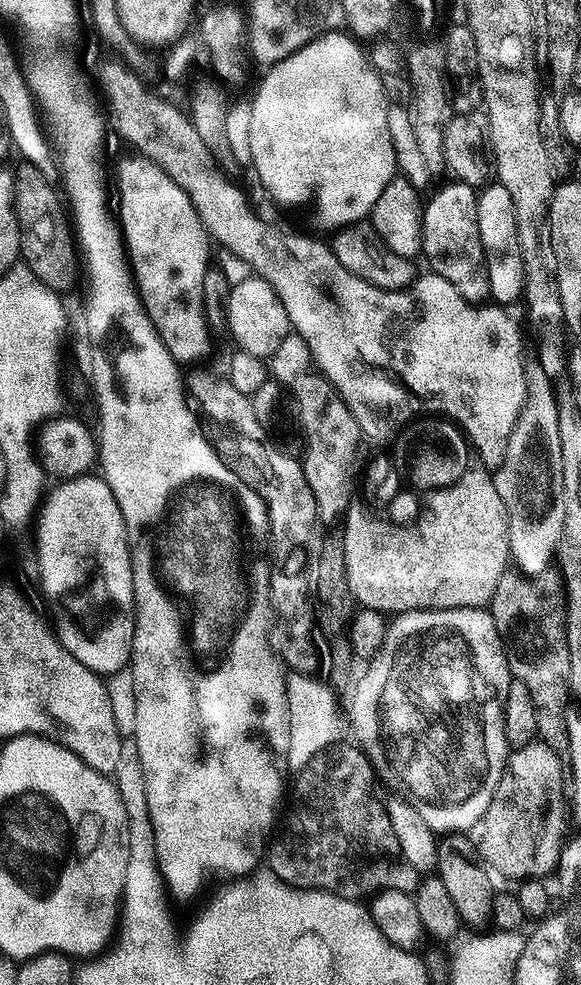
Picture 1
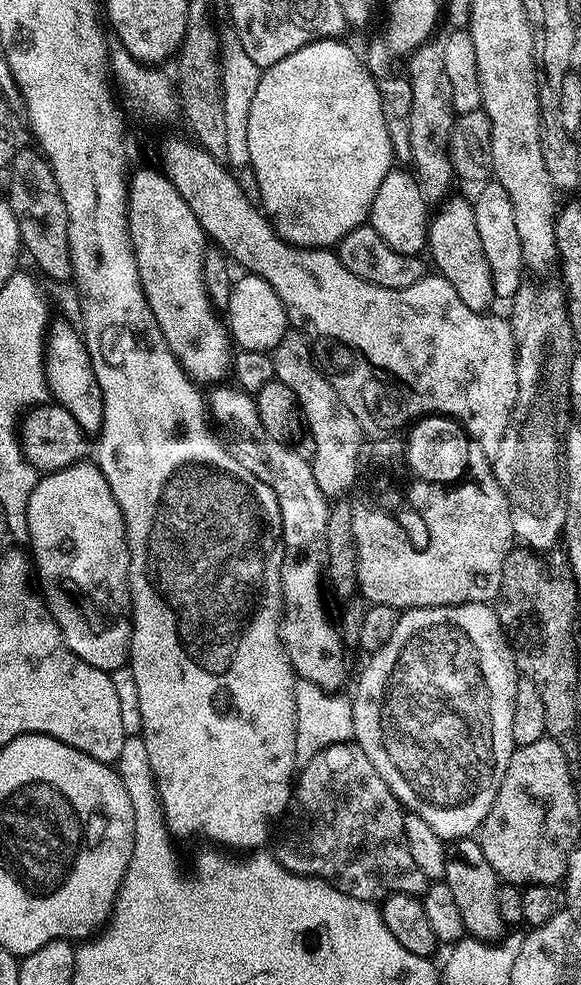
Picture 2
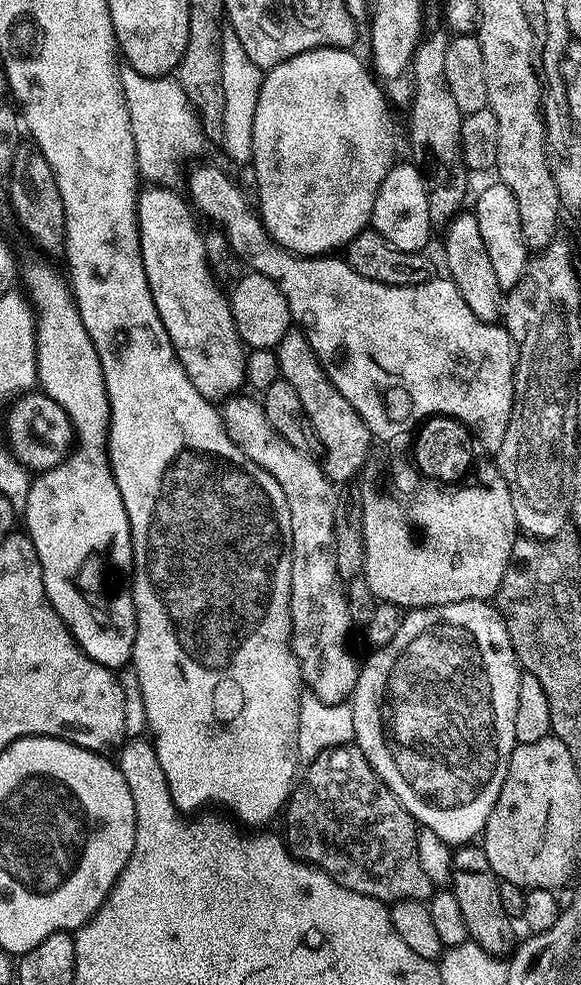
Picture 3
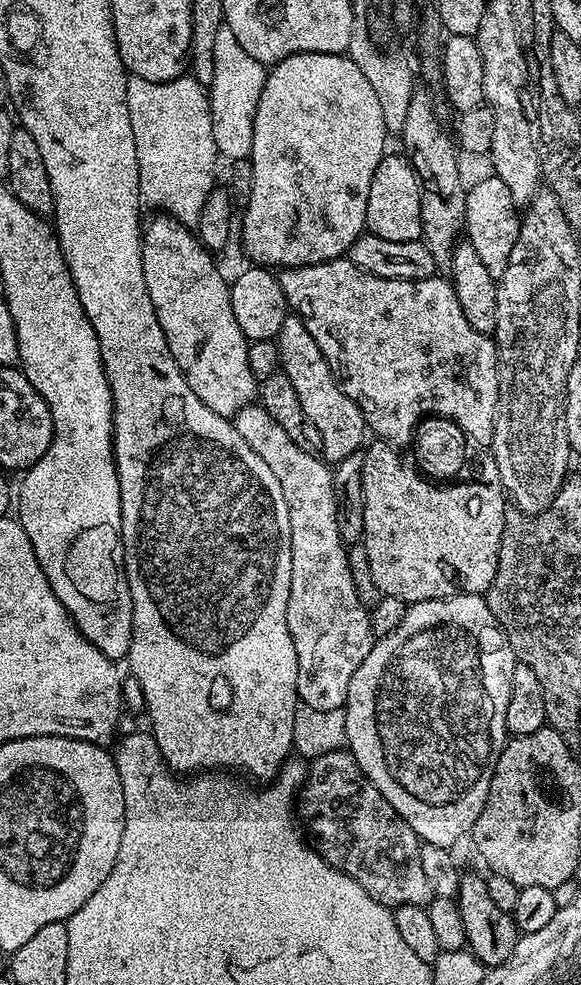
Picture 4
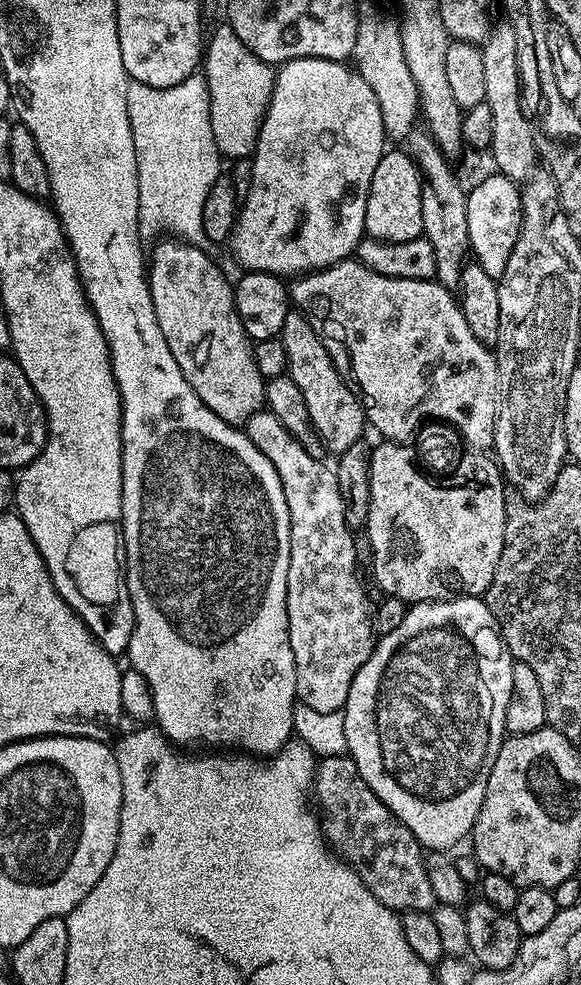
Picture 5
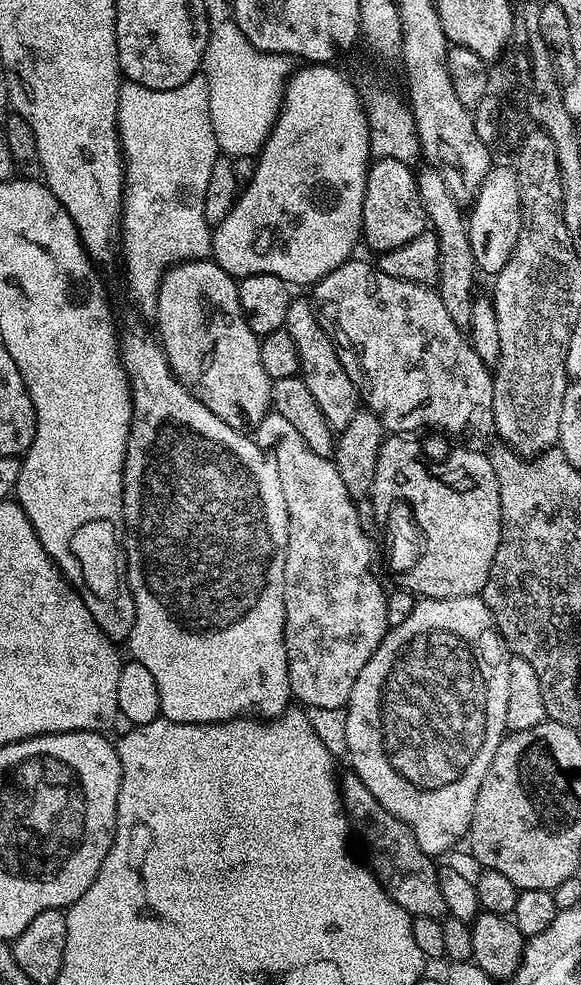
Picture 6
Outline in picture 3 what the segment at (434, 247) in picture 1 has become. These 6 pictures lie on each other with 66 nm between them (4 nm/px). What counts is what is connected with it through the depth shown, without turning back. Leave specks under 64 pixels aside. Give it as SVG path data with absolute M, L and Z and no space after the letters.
M468 210L461 211L452 217L446 231L448 233L444 236L444 264L448 267L447 279L452 280L454 286L458 286L458 294L462 294L462 299L474 314L474 318L487 324L497 323L502 316L502 289L498 277L494 274L494 266L490 263L490 256L486 254L486 246L482 242L482 236L478 234L475 215Z

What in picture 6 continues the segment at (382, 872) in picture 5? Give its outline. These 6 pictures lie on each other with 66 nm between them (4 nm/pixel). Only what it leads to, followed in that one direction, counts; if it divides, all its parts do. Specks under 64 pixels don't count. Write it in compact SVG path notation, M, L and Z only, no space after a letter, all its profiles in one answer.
M351 770L345 772L345 776L343 773L338 780L340 799L344 802L344 814L348 817L351 831L360 832L365 846L368 847L366 860L372 873L383 884L390 898L394 898L409 916L440 920L447 913L448 907L446 898L442 898L437 861L421 850L412 829L407 828L398 818L394 818L394 814L387 812L378 802L378 798L370 794L362 778L358 778Z

